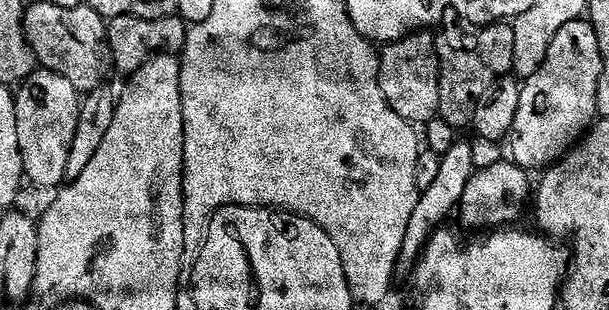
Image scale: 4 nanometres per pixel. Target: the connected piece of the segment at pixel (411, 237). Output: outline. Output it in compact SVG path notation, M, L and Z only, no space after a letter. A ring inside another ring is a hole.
M457 139L448 153L440 158L437 178L430 185L429 189L420 194L420 199L413 209L409 219L408 228L405 231L405 238L401 245L401 253L398 257L396 274L410 276L414 272L415 264L427 247L428 241L440 230L450 215L453 215L458 208L459 201L465 193L465 189L474 175L476 167L473 163L472 142Z

